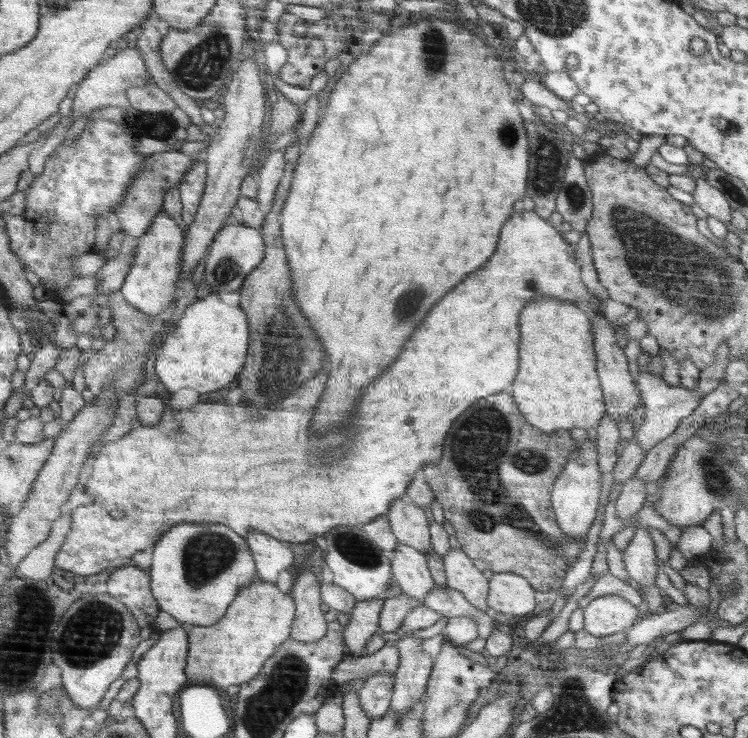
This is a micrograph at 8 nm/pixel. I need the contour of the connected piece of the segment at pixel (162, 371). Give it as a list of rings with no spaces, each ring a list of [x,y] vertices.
[[[217,293],[197,299],[185,309],[182,318],[175,325],[175,329],[168,334],[164,344],[156,353],[154,370],[160,378],[160,386],[167,388],[170,394],[183,388],[194,389],[200,394],[224,388],[226,384],[230,384],[236,378],[242,364],[247,362],[248,342],[250,342],[248,332],[250,332],[248,319],[239,304],[229,305],[220,299]]]

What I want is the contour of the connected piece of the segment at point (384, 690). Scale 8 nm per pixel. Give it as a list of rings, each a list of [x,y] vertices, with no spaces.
[[[378,672],[376,676],[363,681],[362,689],[357,692],[359,704],[366,716],[372,720],[378,720],[386,715],[389,710],[394,678],[388,672]]]

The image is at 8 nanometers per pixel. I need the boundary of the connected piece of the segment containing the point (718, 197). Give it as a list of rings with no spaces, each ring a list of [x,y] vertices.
[[[705,176],[696,179],[697,188],[692,192],[694,201],[710,217],[720,220],[724,225],[730,225],[732,208],[724,196],[706,183]]]

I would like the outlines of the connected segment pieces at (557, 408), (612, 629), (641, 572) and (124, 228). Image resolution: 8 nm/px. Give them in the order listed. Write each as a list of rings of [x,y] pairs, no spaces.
[[[550,296],[532,300],[532,303],[529,303],[528,306],[532,306],[532,308],[523,310],[524,318],[520,318],[520,320],[524,320],[524,326],[519,324],[520,330],[524,330],[524,334],[520,332],[520,336],[524,336],[524,348],[520,348],[520,356],[524,356],[524,366],[520,366],[520,374],[517,375],[520,376],[520,380],[514,380],[516,384],[512,384],[512,388],[508,392],[512,392],[512,396],[516,396],[516,400],[520,400],[520,412],[524,412],[524,416],[528,416],[528,423],[536,424],[536,428],[542,430],[542,432],[554,433],[556,431],[569,431],[569,429],[574,428],[596,429],[606,411],[606,401],[604,400],[602,382],[598,382],[598,376],[596,376],[595,340],[590,320],[586,318],[586,314],[576,304],[566,302],[566,300],[558,300],[558,298],[550,298]]]
[[[615,592],[599,593],[583,608],[584,630],[597,638],[629,630],[637,623],[639,607]]]
[[[637,528],[627,548],[622,552],[624,566],[630,580],[636,582],[636,589],[642,592],[646,612],[656,613],[662,606],[660,587],[656,585],[656,554],[654,542],[647,528]]]
[[[179,150],[149,156],[143,165],[145,170],[131,183],[127,194],[124,195],[124,200],[122,200],[123,204],[114,212],[120,221],[121,231],[130,236],[141,237],[144,232],[152,228],[157,216],[163,211],[164,195],[172,187],[181,184],[185,175],[195,166],[196,162],[195,156],[186,156]]]

